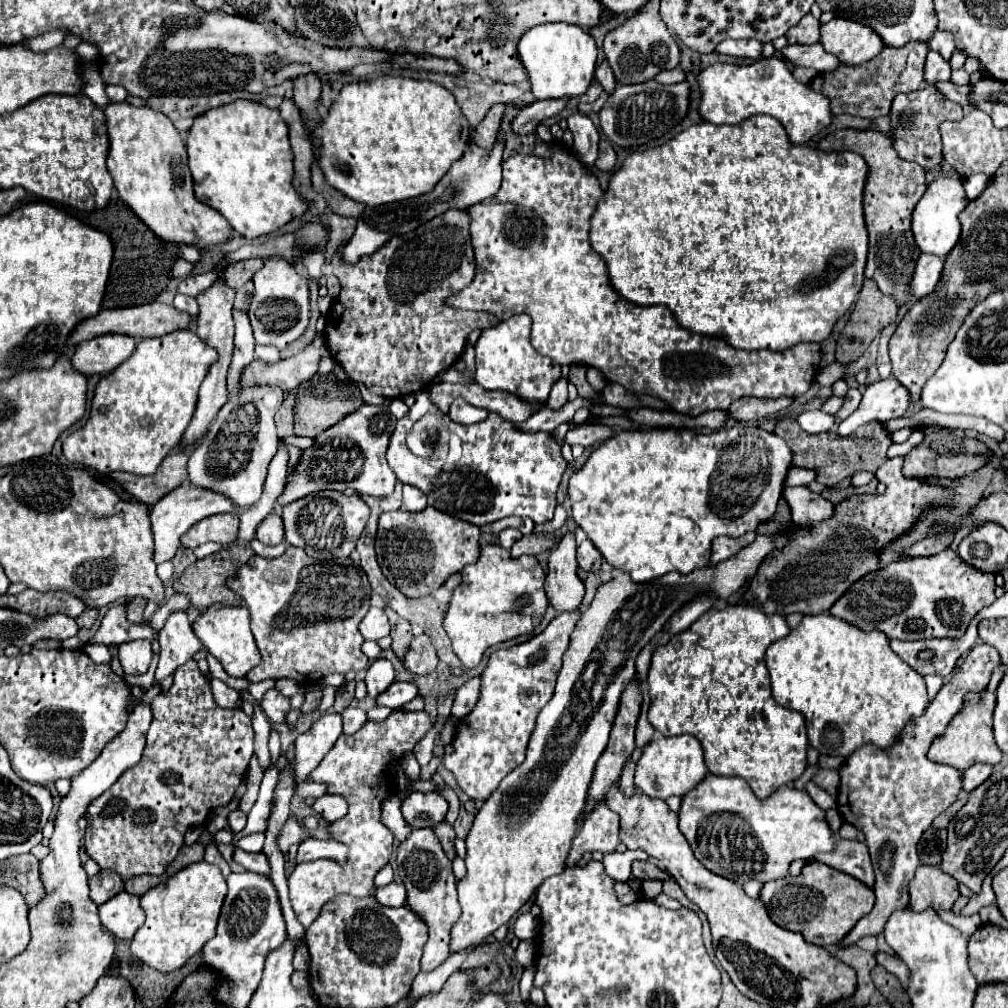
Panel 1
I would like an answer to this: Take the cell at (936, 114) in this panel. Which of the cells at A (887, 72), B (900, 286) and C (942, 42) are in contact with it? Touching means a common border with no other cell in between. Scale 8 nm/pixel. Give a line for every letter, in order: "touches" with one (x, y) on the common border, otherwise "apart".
A: touches (903, 92)
B: touches (904, 158)
C: apart

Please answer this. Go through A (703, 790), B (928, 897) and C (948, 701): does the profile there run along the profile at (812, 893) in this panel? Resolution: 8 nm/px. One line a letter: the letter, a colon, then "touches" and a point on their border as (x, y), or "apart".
A: touches (775, 879)
B: apart
C: touches (862, 917)

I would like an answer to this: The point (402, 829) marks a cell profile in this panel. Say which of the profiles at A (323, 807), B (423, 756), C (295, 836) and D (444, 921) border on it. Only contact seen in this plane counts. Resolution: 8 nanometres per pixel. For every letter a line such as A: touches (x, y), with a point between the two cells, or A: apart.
A: apart
B: apart
C: apart
D: touches (408, 836)

